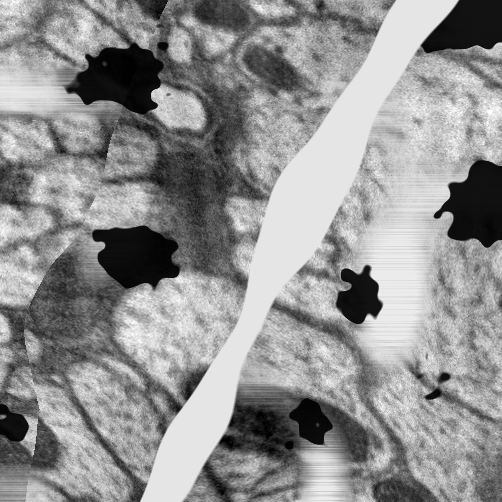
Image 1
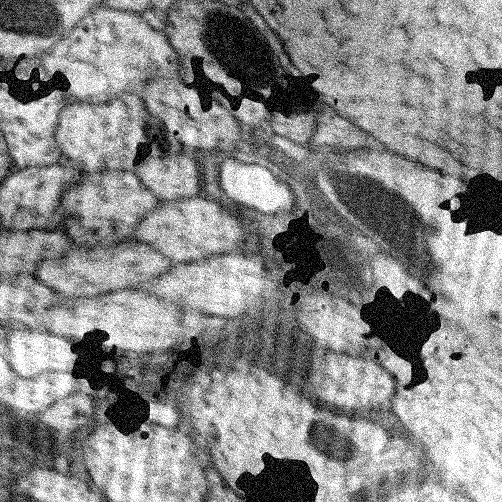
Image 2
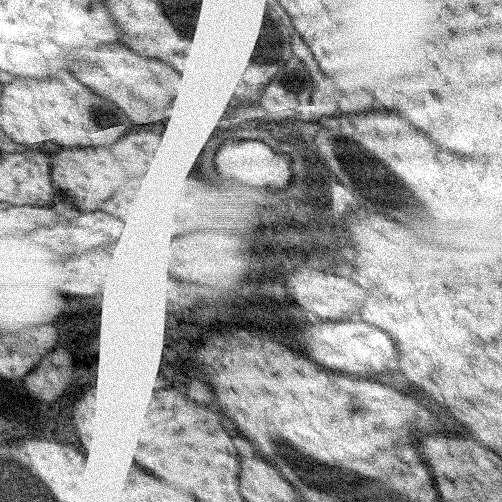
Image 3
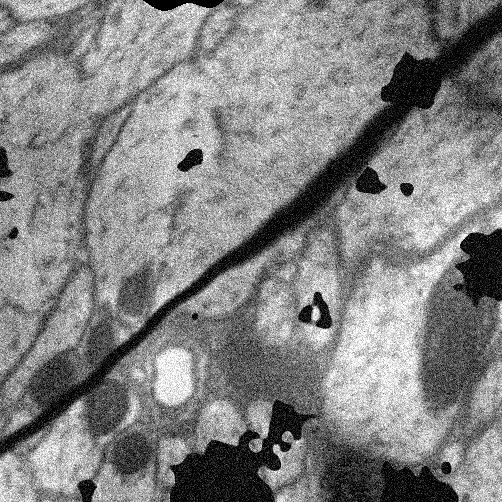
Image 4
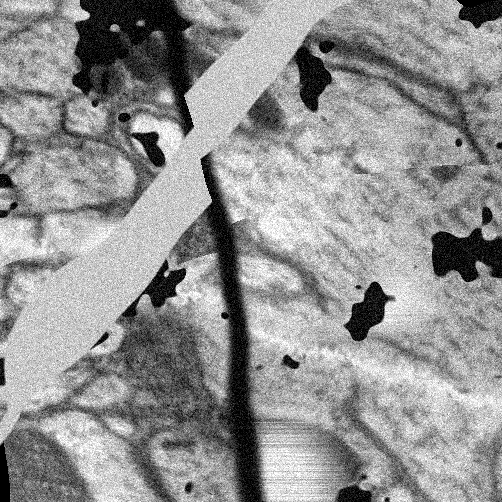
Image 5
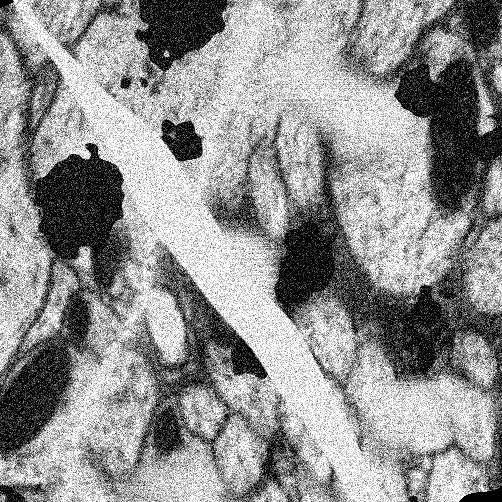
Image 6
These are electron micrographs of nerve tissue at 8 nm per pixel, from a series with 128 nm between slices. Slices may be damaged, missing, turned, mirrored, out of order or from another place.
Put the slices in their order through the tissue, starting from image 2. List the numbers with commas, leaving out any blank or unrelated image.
2, 3, 6, 1, 4, 5

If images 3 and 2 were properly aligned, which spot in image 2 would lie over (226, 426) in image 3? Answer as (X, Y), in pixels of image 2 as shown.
(177, 447)

